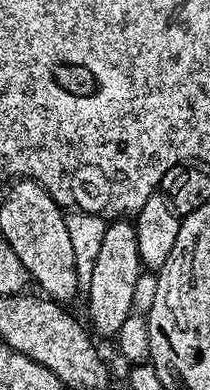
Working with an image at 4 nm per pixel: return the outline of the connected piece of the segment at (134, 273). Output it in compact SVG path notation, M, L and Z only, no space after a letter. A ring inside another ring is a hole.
M115 218L108 223L105 238L101 238L101 250L97 253L97 262L93 262L93 274L86 281L87 316L89 328L96 337L115 338L133 313L133 290L136 289L138 276L141 273L137 234L135 225L130 219Z

